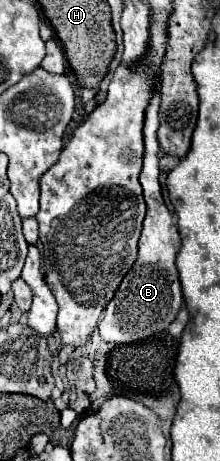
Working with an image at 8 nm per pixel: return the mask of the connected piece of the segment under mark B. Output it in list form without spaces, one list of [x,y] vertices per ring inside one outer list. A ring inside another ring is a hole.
[[[159,91],[155,93],[155,97],[151,99],[151,105],[147,107],[145,129],[143,129],[145,157],[143,157],[143,169],[141,169],[139,181],[143,185],[143,195],[147,203],[147,217],[145,217],[143,233],[139,241],[139,255],[131,271],[121,281],[115,297],[107,303],[103,311],[103,319],[99,321],[101,339],[115,345],[127,345],[131,341],[141,341],[143,337],[153,337],[155,333],[165,331],[183,305],[179,275],[175,269],[175,257],[181,249],[181,237],[173,223],[173,215],[169,213],[167,205],[161,199],[161,185],[157,181],[159,177],[159,167],[157,167],[159,143],[155,135],[159,127],[157,111],[159,111]]]

